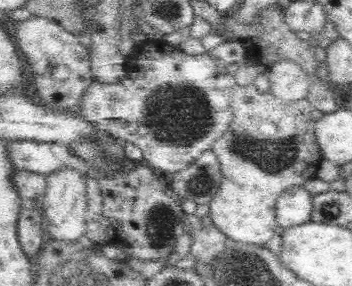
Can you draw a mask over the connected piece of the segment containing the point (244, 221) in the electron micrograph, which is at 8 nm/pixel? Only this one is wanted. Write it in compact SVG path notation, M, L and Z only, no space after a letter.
M254 83L247 85L235 84L233 86L231 95L231 122L228 126L228 130L222 134L222 136L214 142L211 146L211 151L216 155L219 162L220 180L217 186L218 192L212 197L209 202L209 216L213 220L213 224L216 225L224 234L230 235L230 238L238 239L240 242L246 243L258 243L258 244L268 244L268 241L274 236L276 232L279 232L280 226L277 221L277 200L281 197L281 194L285 190L292 189L294 187L304 187L304 184L308 180L317 178L317 172L320 168L321 160L323 159L323 154L318 148L318 143L316 143L315 134L315 122L312 118L312 111L315 110L309 100L302 99L299 101L287 101L282 98L274 96L269 91L259 92L258 88Z

